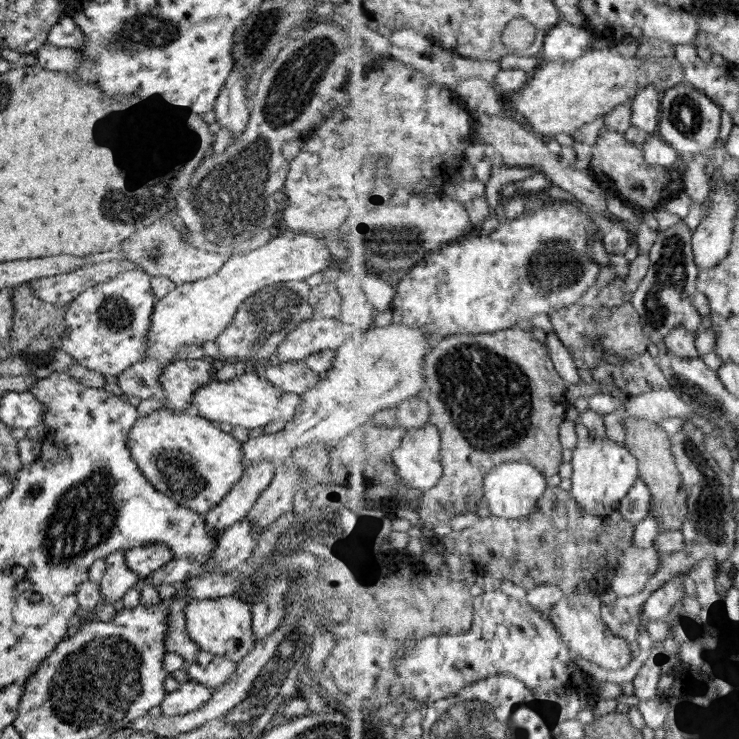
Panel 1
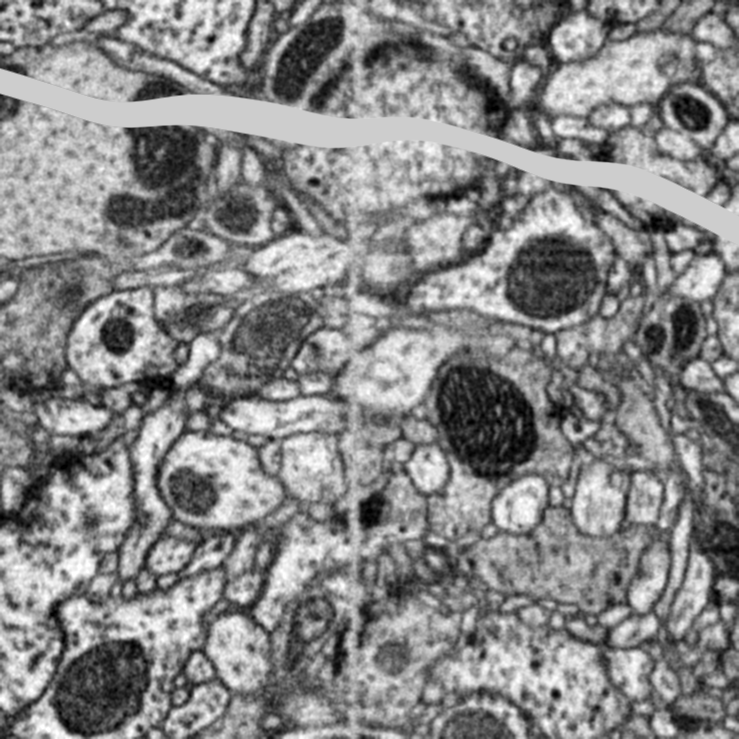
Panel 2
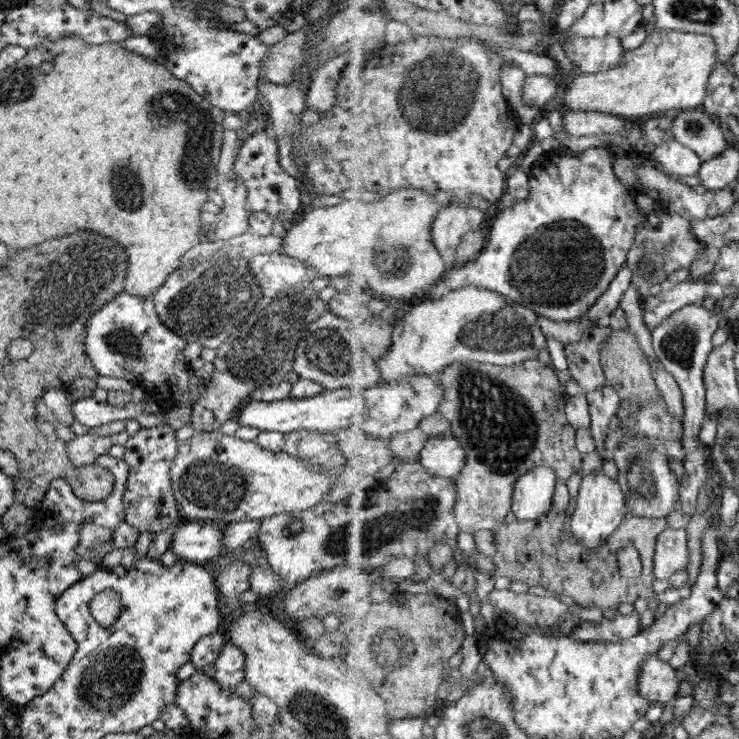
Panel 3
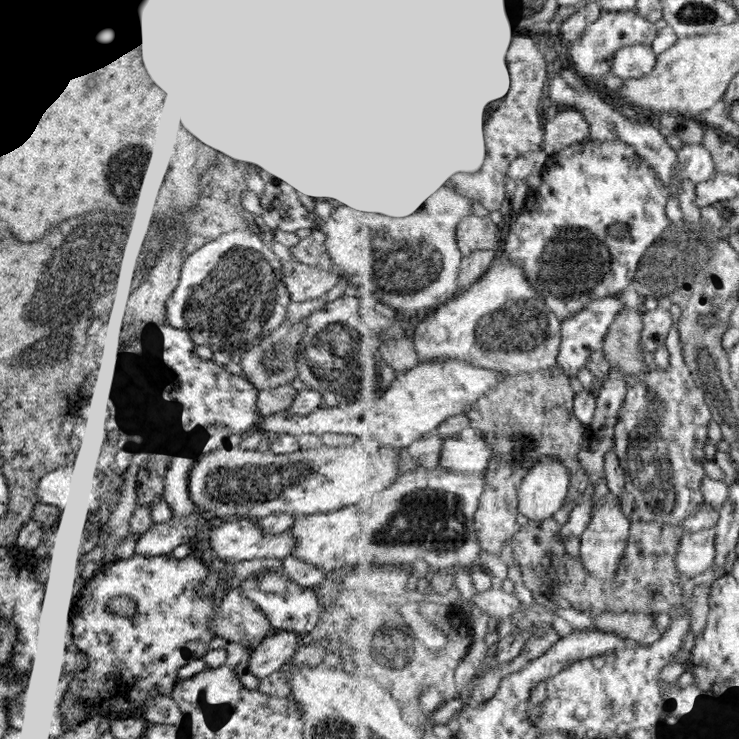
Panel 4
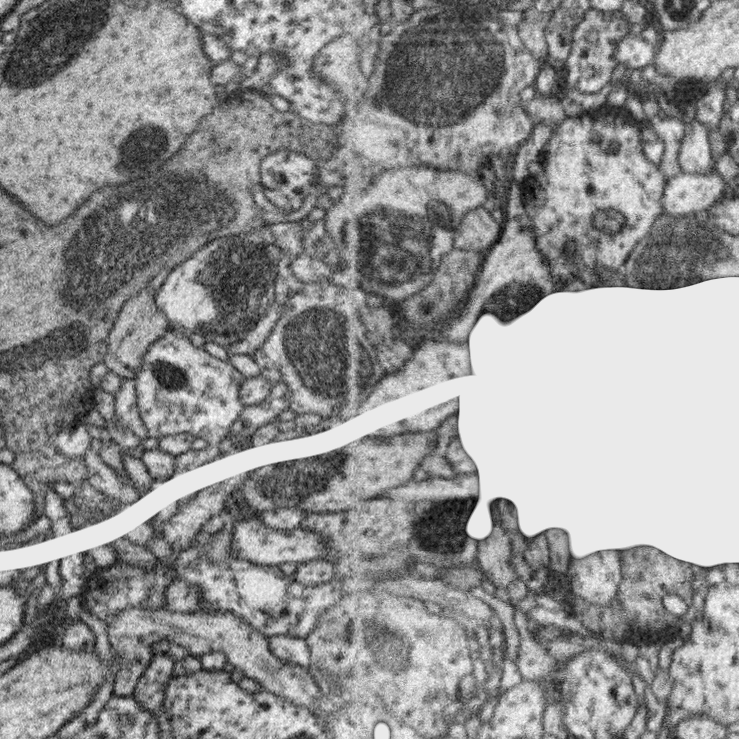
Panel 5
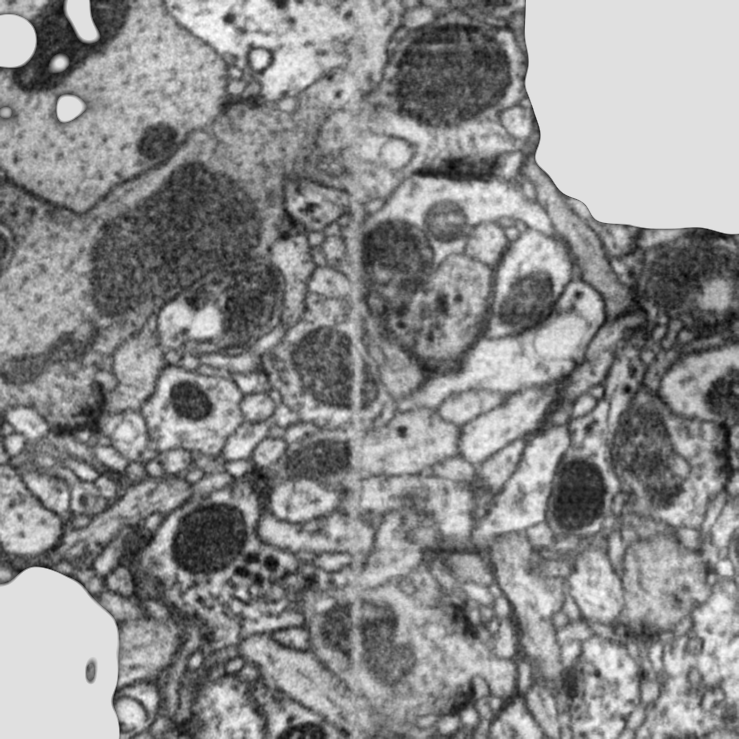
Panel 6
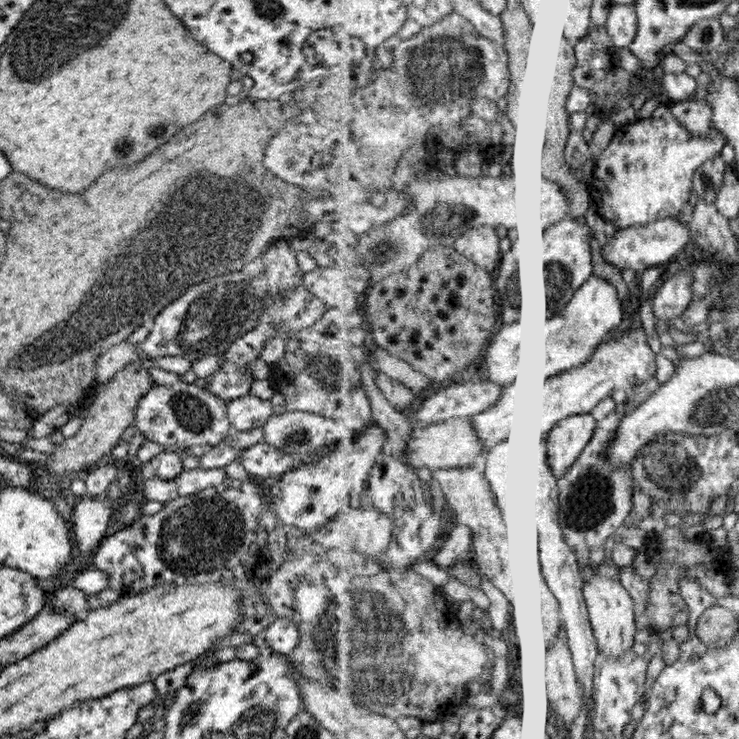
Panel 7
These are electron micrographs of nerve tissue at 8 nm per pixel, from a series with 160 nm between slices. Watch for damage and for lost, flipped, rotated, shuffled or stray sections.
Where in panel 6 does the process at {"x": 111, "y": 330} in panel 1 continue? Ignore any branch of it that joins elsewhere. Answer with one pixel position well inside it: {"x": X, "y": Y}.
{"x": 191, "y": 411}

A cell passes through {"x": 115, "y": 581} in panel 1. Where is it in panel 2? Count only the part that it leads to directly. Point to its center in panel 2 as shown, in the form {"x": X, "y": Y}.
{"x": 157, "y": 431}

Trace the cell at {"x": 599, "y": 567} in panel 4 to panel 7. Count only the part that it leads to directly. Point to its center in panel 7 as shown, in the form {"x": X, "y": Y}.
{"x": 611, "y": 610}

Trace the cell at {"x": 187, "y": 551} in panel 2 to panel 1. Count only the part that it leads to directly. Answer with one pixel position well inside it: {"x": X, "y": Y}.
{"x": 144, "y": 560}

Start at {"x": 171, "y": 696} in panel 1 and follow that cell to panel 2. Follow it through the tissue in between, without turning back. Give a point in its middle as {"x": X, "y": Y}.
{"x": 206, "y": 704}

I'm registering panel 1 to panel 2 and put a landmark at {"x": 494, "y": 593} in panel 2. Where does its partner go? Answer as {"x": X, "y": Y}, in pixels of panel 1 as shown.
{"x": 496, "y": 583}

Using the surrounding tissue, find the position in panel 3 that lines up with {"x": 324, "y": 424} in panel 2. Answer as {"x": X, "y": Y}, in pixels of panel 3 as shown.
{"x": 325, "y": 418}

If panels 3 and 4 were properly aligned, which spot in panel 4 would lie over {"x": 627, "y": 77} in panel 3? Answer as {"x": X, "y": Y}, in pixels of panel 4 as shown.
{"x": 638, "y": 79}

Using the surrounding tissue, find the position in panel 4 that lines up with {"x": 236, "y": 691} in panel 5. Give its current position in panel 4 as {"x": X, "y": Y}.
{"x": 243, "y": 685}

